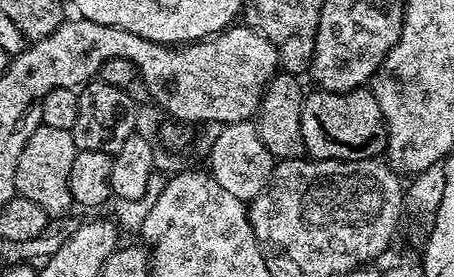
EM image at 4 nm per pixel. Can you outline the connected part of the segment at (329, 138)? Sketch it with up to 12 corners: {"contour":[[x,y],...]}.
{"contour":[[369,88],[303,96],[311,158],[368,161],[385,150]]}

